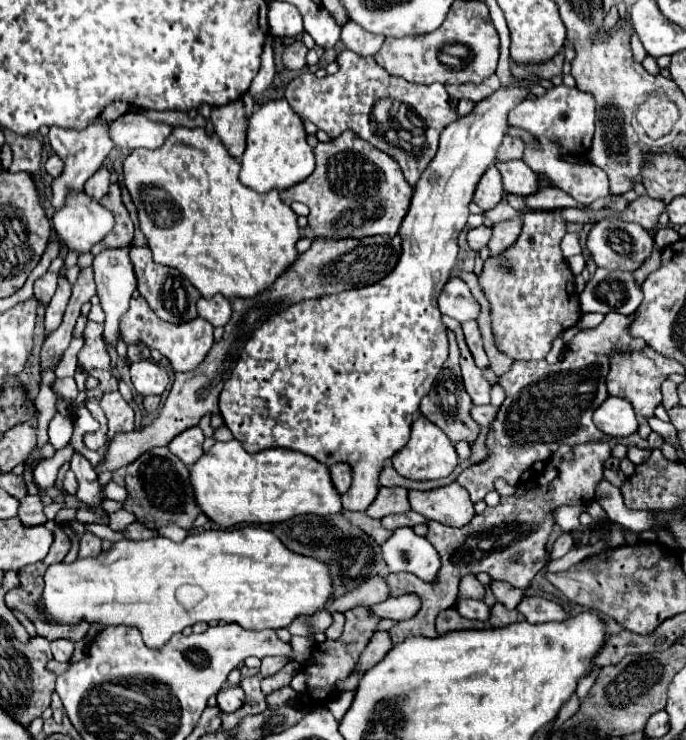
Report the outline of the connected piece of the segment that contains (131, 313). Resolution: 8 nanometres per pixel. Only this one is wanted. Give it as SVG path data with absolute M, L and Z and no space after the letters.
M134 294L134 298L130 300L130 308L124 314L124 318L120 320L120 330L122 330L126 344L142 340L148 348L156 348L164 358L168 358L174 372L194 370L206 358L206 354L210 352L210 348L214 344L214 338L212 338L214 328L210 326L210 322L206 322L204 318L196 318L194 322L186 322L186 326L174 326L174 324L162 322L150 310L148 302L140 294Z

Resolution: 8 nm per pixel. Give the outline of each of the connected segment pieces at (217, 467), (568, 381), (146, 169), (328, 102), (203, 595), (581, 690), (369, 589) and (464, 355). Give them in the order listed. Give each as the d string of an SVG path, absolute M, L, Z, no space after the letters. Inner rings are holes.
M236 440L216 442L196 464L190 466L190 484L200 512L222 528L240 522L274 524L310 512L322 516L342 512L340 496L330 484L328 466L286 448L248 454Z
M610 312L600 326L580 330L566 346L566 356L558 364L548 366L548 362L520 360L514 362L510 372L500 376L506 400L488 434L486 444L492 454L458 476L458 484L468 490L472 502L484 500L484 496L494 490L496 478L504 478L512 486L536 480L542 474L542 462L548 462L560 444L576 446L584 442L610 440L610 436L598 432L592 422L592 414L594 408L608 398L608 354L614 350L632 352L646 346L642 338L628 334L632 320L632 316Z
M174 128L172 134L168 136L168 140L164 142L162 148L158 150L134 150L126 162L124 162L124 184L132 196L132 202L136 204L138 208L138 218L140 218L140 228L144 232L144 236L148 238L148 246L154 254L154 262L162 264L162 266L170 266L170 268L176 268L180 274L184 274L190 284L204 296L204 298L212 298L214 294L222 294L224 298L254 298L258 296L260 292L268 290L274 280L278 276L282 276L298 258L298 250L296 250L296 242L300 240L300 226L298 226L298 216L294 214L294 210L284 204L278 196L278 192L270 192L270 194L254 194L254 190L246 190L246 186L242 186L242 182L238 180L238 172L240 172L240 164L236 158L232 158L228 154L228 150L224 148L222 140L218 136L208 136L204 132L204 128L194 128L194 130L188 130L188 128Z
M342 50L336 62L340 64L336 74L318 78L312 72L304 72L292 80L286 88L288 104L298 116L314 122L330 138L336 138L344 130L354 130L362 140L390 154L400 164L406 180L416 186L438 150L442 130L458 120L448 92L442 84L424 86L390 76L372 56L360 56L350 50Z
M244 526L244 528L234 528L234 530L208 530L208 532L200 532L200 534L190 534L180 544L176 544L176 542L172 542L168 538L162 538L162 536L156 536L156 538L150 538L150 540L130 540L130 538L124 538L120 542L114 542L108 550L102 550L102 554L96 556L96 558L76 558L72 564L66 564L66 562L52 564L46 570L46 574L44 574L44 590L42 590L42 596L38 598L36 606L44 614L46 622L50 622L50 624L68 624L68 626L74 626L74 624L80 624L84 620L88 624L100 624L102 628L120 626L120 624L122 626L134 626L134 628L138 628L142 632L142 638L144 638L146 646L158 648L170 636L182 632L188 626L194 626L196 622L212 622L212 620L216 620L216 622L238 622L246 630L266 630L266 628L278 630L278 628L288 628L296 618L300 618L300 616L314 616L316 612L324 610L326 604L328 604L328 600L330 600L330 596L332 596L332 576L330 576L330 568L328 568L326 562L320 562L316 558L306 558L302 554L290 552L286 546L282 546L282 542L278 542L278 538L270 530L254 528L254 526ZM180 586L182 586L182 606L176 600L176 592L178 592Z
M596 666L590 674L586 674L580 682L578 682L578 688L576 688L576 694L578 694L578 698L584 698L586 696L586 692L592 688L592 684L594 684L594 680L598 678L598 672L600 672L600 668Z
M372 576L366 582L362 582L358 588L354 588L352 592L346 592L344 596L334 598L328 606L328 612L330 614L334 614L334 612L344 614L356 606L374 606L374 604L386 600L388 596L390 594L388 594L386 580L380 576Z
M444 316L442 318L444 324L456 334L458 340L458 348L460 348L460 368L462 368L462 378L464 378L464 388L470 394L474 404L490 404L490 382L482 376L482 370L478 370L478 366L474 366L472 354L464 342L464 334L460 328L460 322Z

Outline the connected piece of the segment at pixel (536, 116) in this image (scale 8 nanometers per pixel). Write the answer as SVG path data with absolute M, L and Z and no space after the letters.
M564 84L548 88L546 94L540 98L522 100L508 114L508 124L526 130L536 140L536 146L524 148L522 160L536 174L542 174L550 186L564 190L582 206L590 206L598 198L606 198L610 194L608 178L604 176L602 170L598 170L598 166L566 162L568 156L586 152L590 148L596 120L594 114L596 114L594 98L590 98L590 94L586 92L580 92L578 88L568 88Z

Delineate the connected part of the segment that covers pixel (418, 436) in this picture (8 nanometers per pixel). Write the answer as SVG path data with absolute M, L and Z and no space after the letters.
M424 418L412 422L412 434L408 444L392 458L392 466L396 468L396 472L410 480L446 478L452 474L456 464L458 464L458 456L452 442L446 438L446 434L442 434L442 430L438 430L438 426L430 426L430 422L426 422Z

